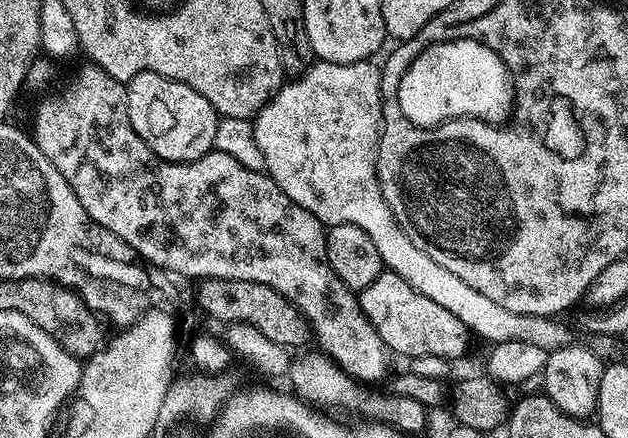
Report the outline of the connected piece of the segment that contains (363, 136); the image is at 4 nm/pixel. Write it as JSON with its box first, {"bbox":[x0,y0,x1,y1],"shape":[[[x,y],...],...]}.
{"bbox":[255,59,572,351],"shape":[[[371,59],[348,65],[316,60],[302,77],[288,80],[271,98],[271,102],[255,114],[255,138],[257,147],[261,147],[261,155],[265,155],[267,176],[275,180],[277,187],[281,187],[281,191],[285,191],[285,195],[289,195],[293,203],[309,210],[324,227],[361,227],[361,231],[365,231],[365,235],[373,239],[384,266],[390,272],[401,275],[401,279],[405,279],[405,283],[409,283],[413,291],[425,295],[425,299],[433,299],[433,303],[457,315],[457,319],[461,319],[461,323],[465,323],[465,327],[474,336],[476,333],[481,340],[489,341],[492,346],[517,340],[519,343],[531,343],[548,351],[565,347],[572,340],[571,333],[562,329],[558,320],[509,311],[509,307],[493,303],[493,299],[481,295],[481,291],[473,291],[469,283],[457,279],[453,271],[448,271],[441,267],[441,263],[429,259],[429,255],[425,255],[425,251],[421,251],[421,247],[417,247],[417,243],[413,243],[409,235],[401,231],[401,227],[395,222],[393,211],[387,205],[385,190],[379,186],[379,176],[375,170],[375,151],[379,148],[379,130],[383,115],[379,91],[381,69],[375,63]]]}

